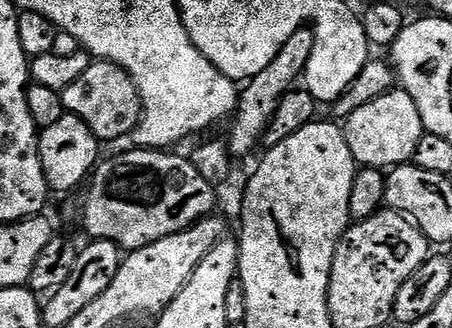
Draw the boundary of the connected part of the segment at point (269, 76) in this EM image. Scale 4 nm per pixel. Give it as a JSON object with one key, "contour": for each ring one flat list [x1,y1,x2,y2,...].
{"contour":[[305,25,298,28,294,37,290,37,281,45,274,61,270,61,270,65,266,65,262,73,243,84,238,95,238,110,231,120,232,132,226,135,226,142,233,156,248,155,256,146,261,146,264,134,268,132,268,127,276,115,281,97,287,91,293,90,299,84,296,82,299,79,301,82,302,76,307,72,310,53,314,53,314,33,311,26]]}

